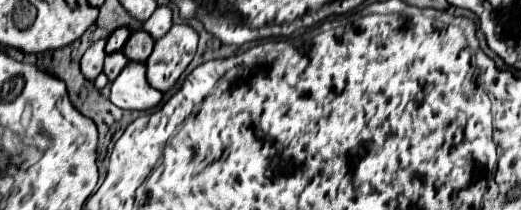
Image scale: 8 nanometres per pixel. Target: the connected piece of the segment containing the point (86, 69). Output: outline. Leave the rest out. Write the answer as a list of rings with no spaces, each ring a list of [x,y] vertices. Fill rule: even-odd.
[[[99,39],[95,41],[87,51],[85,55],[81,57],[81,73],[93,81],[101,71],[103,71],[103,59],[105,59],[105,39]]]

